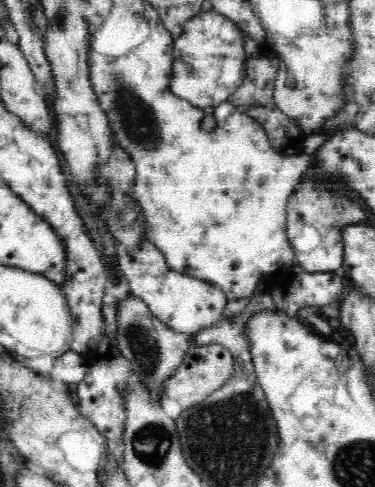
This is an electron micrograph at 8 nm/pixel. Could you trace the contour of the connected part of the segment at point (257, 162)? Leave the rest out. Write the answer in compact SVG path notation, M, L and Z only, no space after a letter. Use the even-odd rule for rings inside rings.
M164 26L154 28L152 36L146 39L144 44L139 44L136 48L132 48L126 53L126 56L108 56L105 51L97 45L91 45L88 40L84 40L83 54L85 56L85 66L88 67L88 82L92 87L102 111L106 116L110 116L110 130L118 149L124 151L124 155L128 154L132 160L133 170L136 166L136 176L133 177L133 193L134 199L137 200L146 212L146 220L148 220L148 238L156 248L159 248L166 257L168 264L175 269L176 272L192 276L192 278L201 279L216 286L225 296L228 302L240 302L240 300L253 300L256 292L260 290L260 286L266 289L275 274L286 274L288 270L295 264L295 254L292 252L291 244L288 244L287 237L287 218L286 218L286 200L292 196L292 188L300 180L301 173L312 162L313 156L304 152L292 156L284 156L277 153L275 148L269 143L267 134L261 124L258 124L249 113L243 108L236 107L228 100L214 106L213 114L216 120L216 128L209 132L205 128L205 114L199 106L188 102L176 93L171 91L172 81L175 79L173 50L175 41L172 33Z

